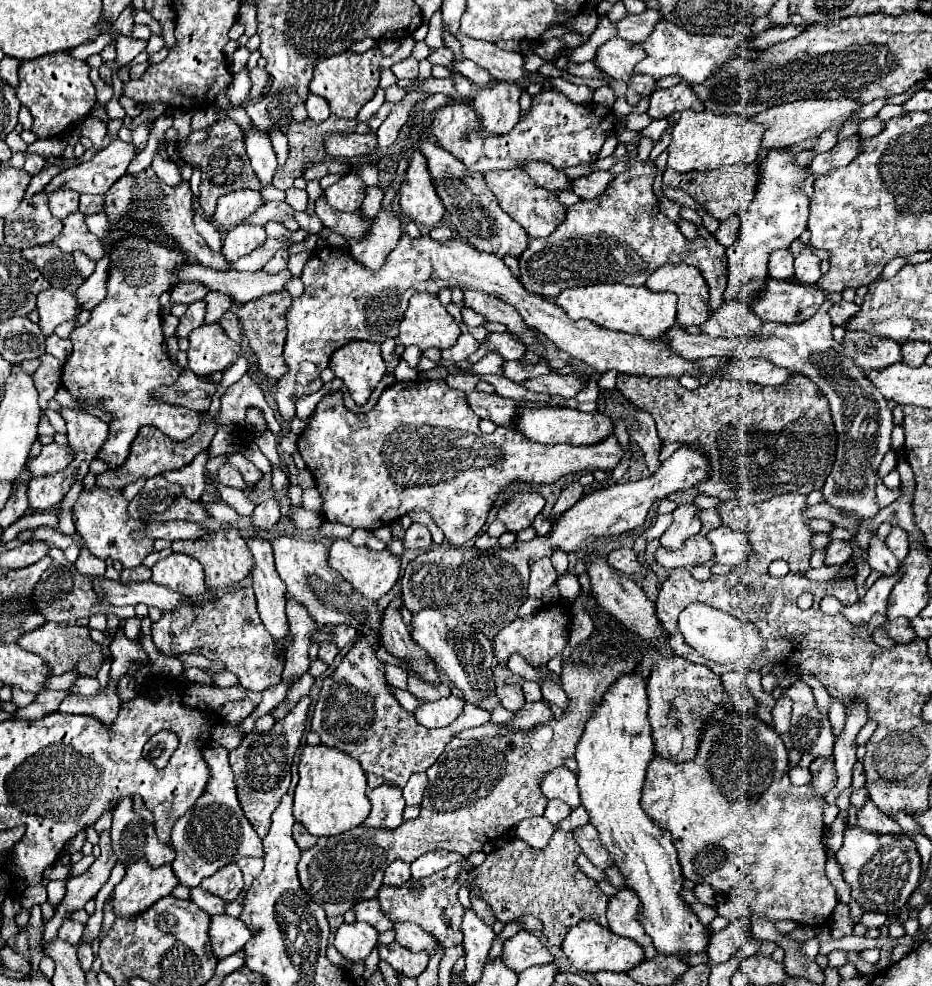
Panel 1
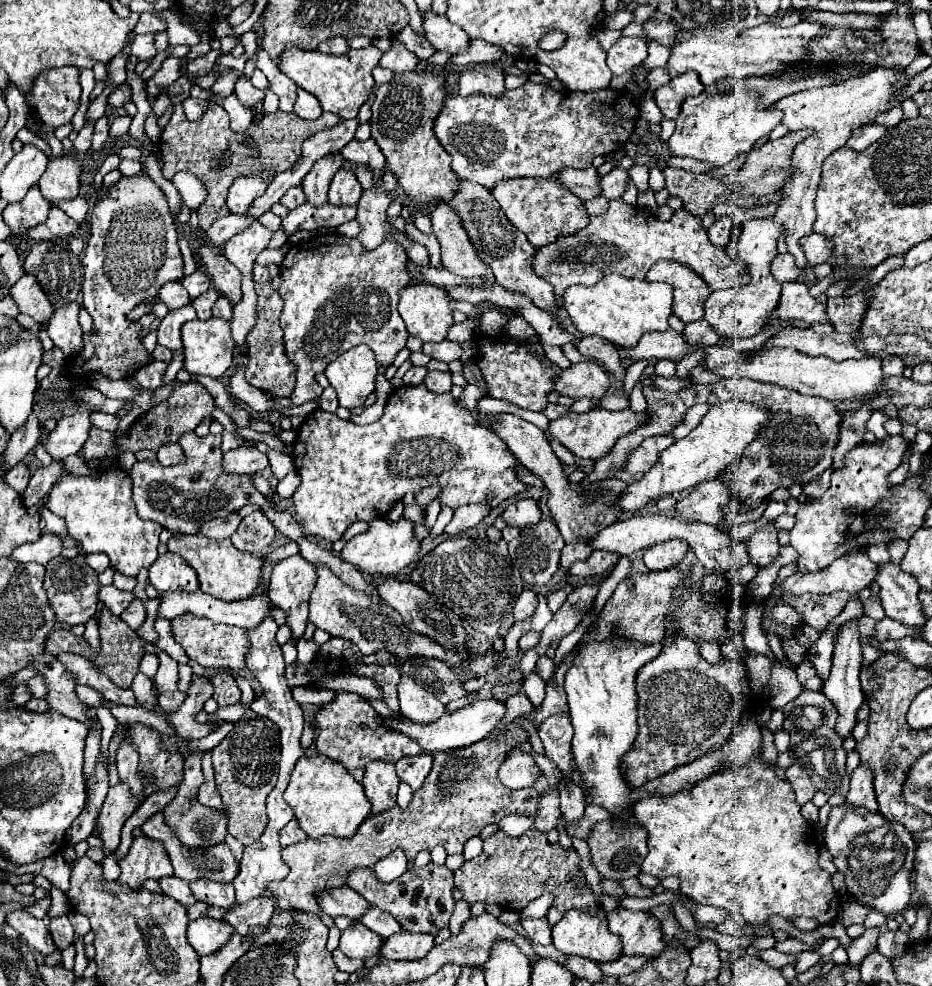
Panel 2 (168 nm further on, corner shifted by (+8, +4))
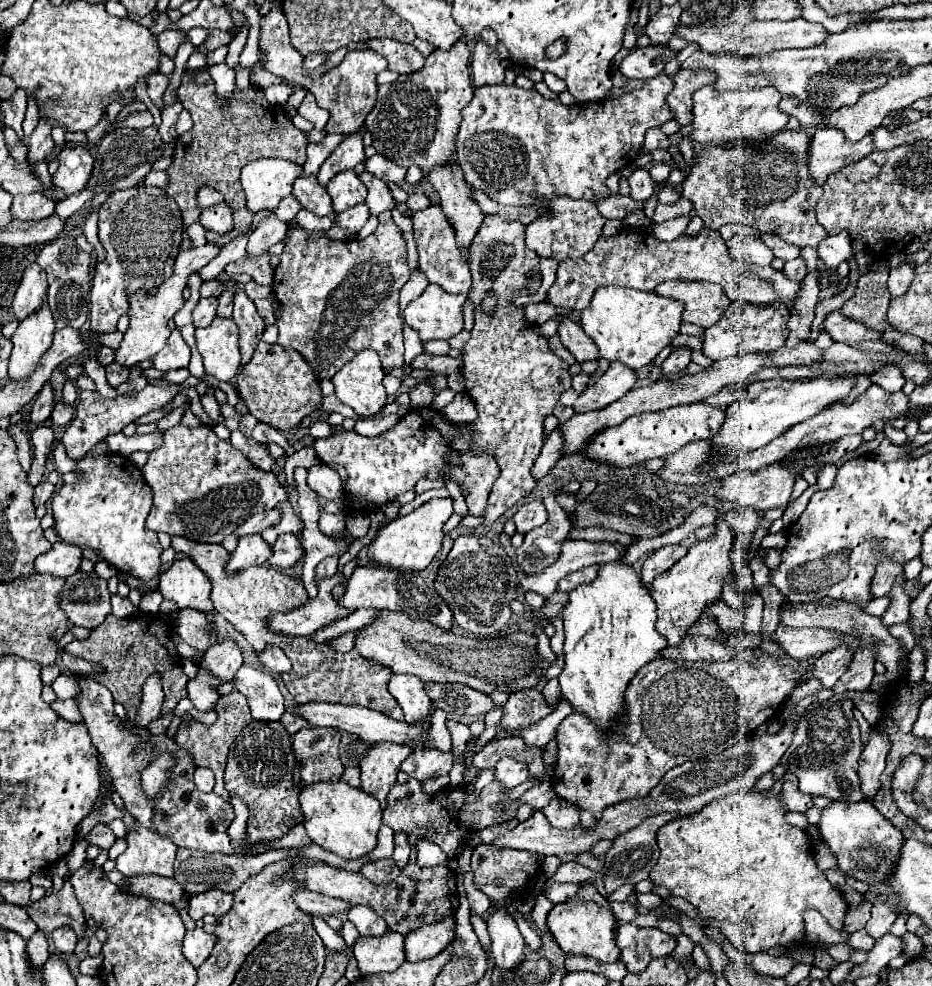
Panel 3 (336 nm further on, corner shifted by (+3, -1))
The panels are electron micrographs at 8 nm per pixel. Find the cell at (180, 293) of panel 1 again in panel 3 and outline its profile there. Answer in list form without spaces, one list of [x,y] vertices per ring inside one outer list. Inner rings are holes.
[[[212,279],[212,281],[204,281],[200,287],[200,297],[218,297],[224,291],[222,281]]]

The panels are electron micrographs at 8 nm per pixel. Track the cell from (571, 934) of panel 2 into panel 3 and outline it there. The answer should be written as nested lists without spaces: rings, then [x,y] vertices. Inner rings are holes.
[[[586,881],[574,897],[556,905],[548,915],[548,929],[566,955],[586,955],[602,963],[612,963],[620,957],[620,949],[616,945],[616,927],[618,923],[612,915],[610,903],[594,889],[590,881]]]

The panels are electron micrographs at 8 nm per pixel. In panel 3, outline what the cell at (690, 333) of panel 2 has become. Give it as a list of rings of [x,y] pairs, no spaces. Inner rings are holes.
[[[680,345],[680,347],[676,347],[676,349],[668,355],[668,359],[662,363],[662,373],[664,373],[666,377],[670,377],[670,375],[674,375],[674,373],[680,373],[690,361],[692,361],[692,349],[690,349],[688,345]]]

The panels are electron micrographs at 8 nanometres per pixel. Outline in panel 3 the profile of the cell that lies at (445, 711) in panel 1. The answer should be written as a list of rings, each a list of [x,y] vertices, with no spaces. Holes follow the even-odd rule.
[[[392,675],[388,691],[404,709],[406,723],[418,723],[430,717],[430,697],[424,693],[424,683],[414,675]]]

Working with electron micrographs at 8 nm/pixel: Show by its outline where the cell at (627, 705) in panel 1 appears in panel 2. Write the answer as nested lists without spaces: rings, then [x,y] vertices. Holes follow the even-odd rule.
[[[599,616],[589,622],[573,656],[573,664],[565,674],[563,688],[575,728],[571,752],[579,770],[583,772],[587,800],[613,814],[619,814],[625,810],[625,806],[629,806],[627,802],[631,792],[631,786],[625,782],[619,766],[623,754],[633,746],[633,738],[637,736],[635,676],[641,666],[651,662],[663,650],[663,646],[633,642],[619,634],[611,634],[599,642],[595,638],[597,620]]]

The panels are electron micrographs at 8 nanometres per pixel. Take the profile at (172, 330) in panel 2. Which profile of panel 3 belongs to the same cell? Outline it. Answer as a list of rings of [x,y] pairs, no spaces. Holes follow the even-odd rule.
[[[174,329],[170,333],[164,349],[154,355],[154,367],[160,371],[168,371],[168,369],[188,367],[188,363],[190,363],[190,347],[182,339],[180,329]]]

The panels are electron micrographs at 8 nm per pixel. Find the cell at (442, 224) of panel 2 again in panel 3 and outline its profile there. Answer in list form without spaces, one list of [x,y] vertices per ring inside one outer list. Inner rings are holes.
[[[458,163],[454,167],[436,167],[428,179],[440,195],[440,209],[456,233],[456,243],[470,263],[470,245],[484,221],[484,213],[470,199],[470,189]]]

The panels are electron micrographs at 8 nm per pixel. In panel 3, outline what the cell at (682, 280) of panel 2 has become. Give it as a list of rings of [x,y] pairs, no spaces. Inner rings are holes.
[[[664,281],[654,289],[658,295],[678,299],[684,303],[682,321],[694,323],[702,329],[712,327],[728,307],[722,287],[706,281]]]

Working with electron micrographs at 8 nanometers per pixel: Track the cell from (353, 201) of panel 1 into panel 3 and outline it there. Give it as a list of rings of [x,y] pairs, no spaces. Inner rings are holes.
[[[354,171],[338,173],[326,185],[326,191],[332,197],[334,211],[346,211],[348,207],[364,203],[364,199],[366,199],[366,187],[364,187],[364,183],[358,179],[358,175]]]

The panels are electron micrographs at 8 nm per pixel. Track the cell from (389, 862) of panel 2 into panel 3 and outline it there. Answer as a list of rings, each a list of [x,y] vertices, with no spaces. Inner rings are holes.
[[[394,833],[394,843],[396,843],[396,847],[394,847],[392,859],[396,861],[398,869],[404,869],[408,865],[408,857],[410,857],[410,847],[406,843],[406,835],[404,833]]]

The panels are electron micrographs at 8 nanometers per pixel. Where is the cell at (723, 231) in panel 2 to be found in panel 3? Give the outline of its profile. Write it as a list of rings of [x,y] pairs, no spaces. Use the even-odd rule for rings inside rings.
[[[736,233],[732,239],[728,239],[726,247],[730,257],[742,263],[770,265],[774,259],[774,253],[758,237],[744,235],[744,233]]]

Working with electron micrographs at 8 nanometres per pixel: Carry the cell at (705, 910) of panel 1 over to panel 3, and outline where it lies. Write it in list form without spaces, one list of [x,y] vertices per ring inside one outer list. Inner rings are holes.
[[[555,883],[545,891],[544,895],[557,904],[575,895],[581,886],[582,883]]]

